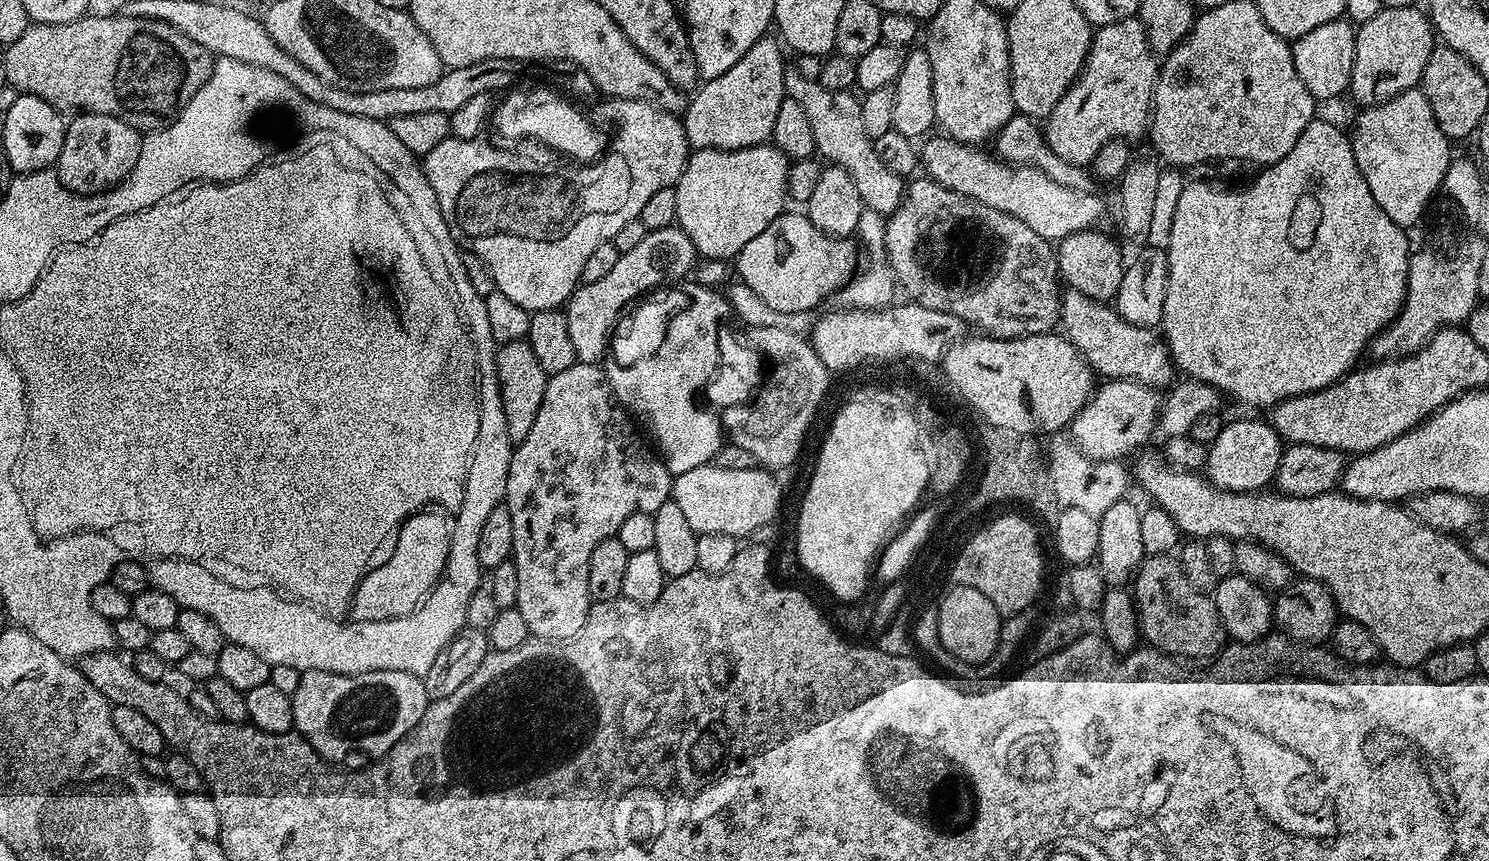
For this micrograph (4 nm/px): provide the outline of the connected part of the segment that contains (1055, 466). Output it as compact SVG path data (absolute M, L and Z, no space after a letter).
M1070 438L1056 440L1046 448L1046 463L1050 482L1054 486L1057 505L1074 510L1083 510L1085 514L1100 517L1114 506L1114 502L1125 499L1128 493L1130 472L1123 468L1120 460L1095 460L1090 458Z

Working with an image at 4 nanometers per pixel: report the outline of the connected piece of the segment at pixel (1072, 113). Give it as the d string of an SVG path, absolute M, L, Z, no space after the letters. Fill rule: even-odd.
M1128 16L1118 22L1101 24L1093 31L1092 45L1084 63L1084 69L1058 98L1058 106L1050 113L1042 124L1044 140L1058 154L1058 158L1066 158L1066 162L1074 162L1081 166L1091 165L1092 159L1112 140L1135 142L1140 135L1150 128L1152 115L1152 91L1156 85L1158 56L1153 52L1143 22L1136 16Z

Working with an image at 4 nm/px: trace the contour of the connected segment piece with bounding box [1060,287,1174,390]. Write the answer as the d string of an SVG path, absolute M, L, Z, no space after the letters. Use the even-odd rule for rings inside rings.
M1065 287L1060 298L1060 324L1063 335L1077 348L1081 358L1092 368L1097 377L1110 380L1137 380L1140 384L1149 384L1157 390L1173 383L1174 365L1172 354L1168 351L1168 345L1161 333L1155 327L1143 324L1132 324L1123 320L1115 307L1109 306L1105 301L1086 298L1082 290L1074 290Z

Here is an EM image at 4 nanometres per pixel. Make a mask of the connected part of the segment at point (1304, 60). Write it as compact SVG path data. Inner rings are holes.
M1347 19L1322 22L1322 26L1314 26L1314 30L1291 41L1291 45L1294 70L1298 70L1298 78L1302 78L1306 90L1310 90L1310 94L1318 102L1332 100L1343 92L1345 95L1351 89L1356 28Z

